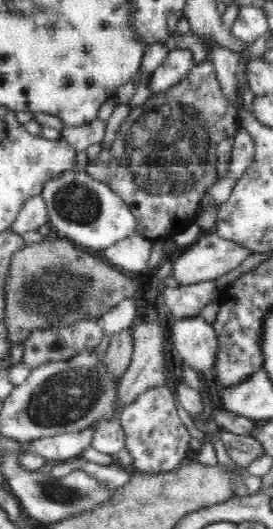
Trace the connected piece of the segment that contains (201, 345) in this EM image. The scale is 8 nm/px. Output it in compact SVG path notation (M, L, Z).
M202 316L176 319L171 328L173 352L179 362L190 365L201 378L216 382L213 365L217 357L217 332Z

